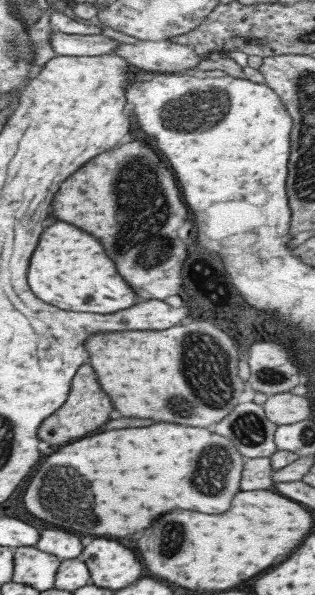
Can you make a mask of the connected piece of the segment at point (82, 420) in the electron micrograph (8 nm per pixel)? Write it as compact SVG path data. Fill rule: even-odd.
M84 364L72 380L68 400L64 402L64 406L58 412L54 412L54 416L50 416L42 422L42 428L38 428L38 438L48 442L50 446L58 446L58 444L62 446L66 442L72 442L74 438L82 438L84 434L98 430L102 424L106 424L110 420L110 412L112 412L112 402L102 392L94 370L88 364Z

